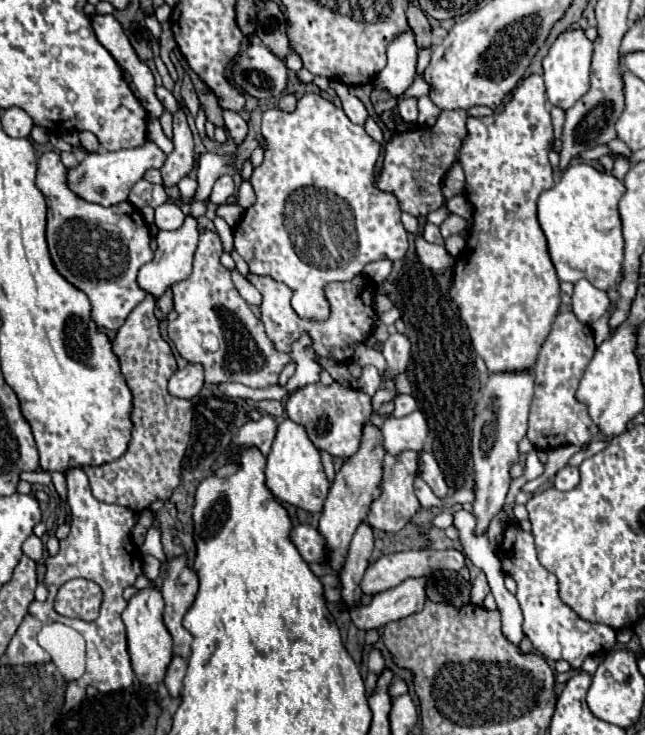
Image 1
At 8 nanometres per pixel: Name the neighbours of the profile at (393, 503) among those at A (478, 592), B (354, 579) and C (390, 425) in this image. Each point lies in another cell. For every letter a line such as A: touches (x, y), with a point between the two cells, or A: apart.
A: apart
B: touches (370, 525)
C: touches (401, 452)

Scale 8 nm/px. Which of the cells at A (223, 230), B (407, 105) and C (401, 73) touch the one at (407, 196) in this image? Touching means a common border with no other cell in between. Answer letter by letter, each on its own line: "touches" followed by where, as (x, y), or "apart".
A: apart
B: touches (401, 99)
C: touches (407, 88)

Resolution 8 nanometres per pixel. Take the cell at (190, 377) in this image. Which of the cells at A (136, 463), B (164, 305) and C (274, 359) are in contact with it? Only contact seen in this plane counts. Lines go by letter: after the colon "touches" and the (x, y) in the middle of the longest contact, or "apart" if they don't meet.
A: touches (170, 393)
B: apart
C: touches (201, 367)

